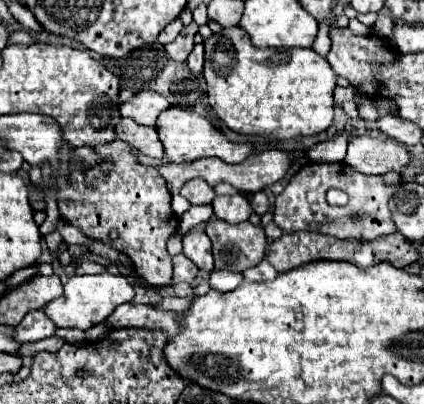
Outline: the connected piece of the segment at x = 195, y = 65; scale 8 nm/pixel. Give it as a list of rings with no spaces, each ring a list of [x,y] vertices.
[[[195,45],[191,55],[187,57],[187,65],[189,69],[193,69],[193,73],[201,73],[203,71],[203,45]]]

